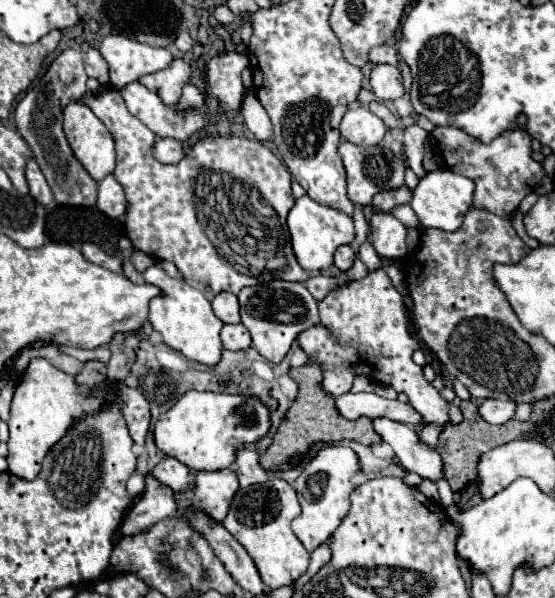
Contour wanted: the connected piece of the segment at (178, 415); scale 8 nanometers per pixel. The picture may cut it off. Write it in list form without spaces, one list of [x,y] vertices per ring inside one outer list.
[[[188,391],[172,409],[158,417],[154,441],[160,451],[182,461],[194,471],[220,471],[234,463],[238,447],[266,437],[270,425],[270,407],[258,397]]]

